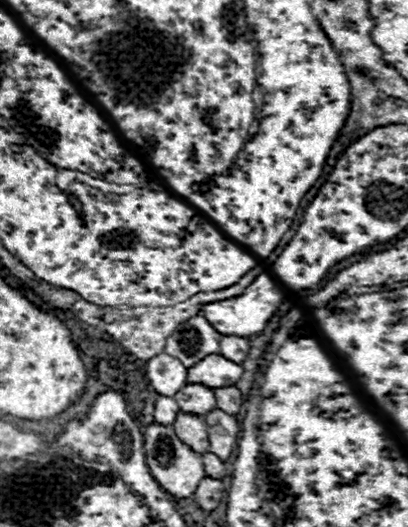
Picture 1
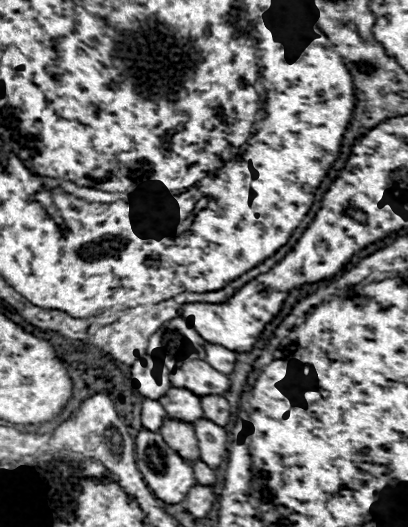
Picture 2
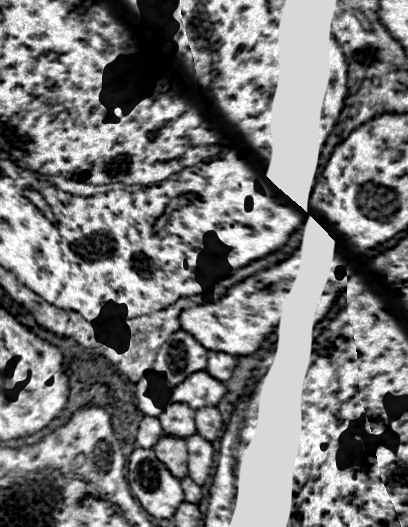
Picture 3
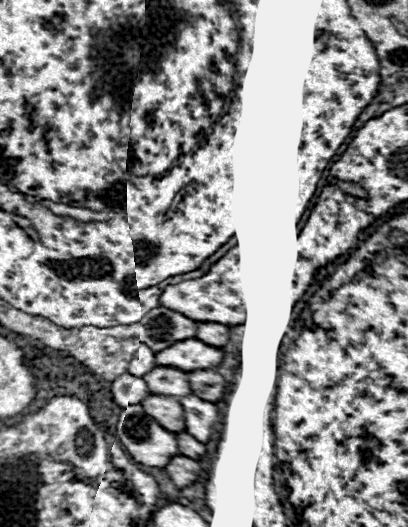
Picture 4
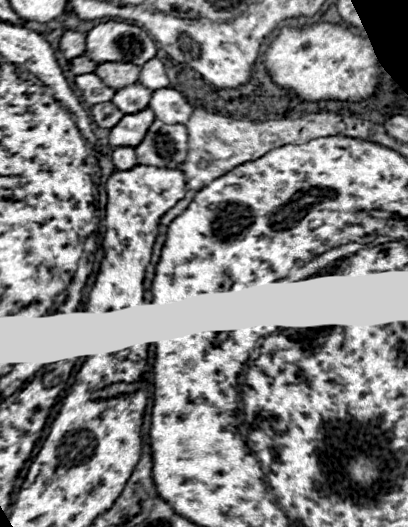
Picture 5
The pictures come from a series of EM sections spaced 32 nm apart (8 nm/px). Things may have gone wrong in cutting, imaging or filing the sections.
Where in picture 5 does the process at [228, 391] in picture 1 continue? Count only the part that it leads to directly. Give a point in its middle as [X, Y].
[105, 116]

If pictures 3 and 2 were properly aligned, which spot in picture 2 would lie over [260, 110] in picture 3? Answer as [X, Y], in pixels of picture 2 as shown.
[314, 107]

